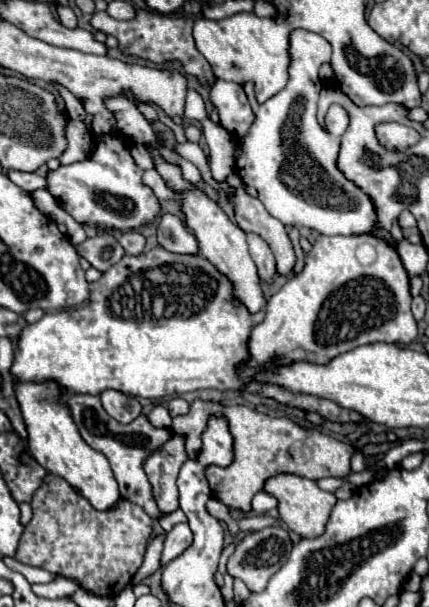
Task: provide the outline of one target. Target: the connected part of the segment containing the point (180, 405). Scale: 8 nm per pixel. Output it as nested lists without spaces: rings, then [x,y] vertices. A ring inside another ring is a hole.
[[[171,399],[167,403],[167,409],[171,413],[171,417],[179,417],[179,415],[187,415],[189,413],[189,403],[185,399]]]

